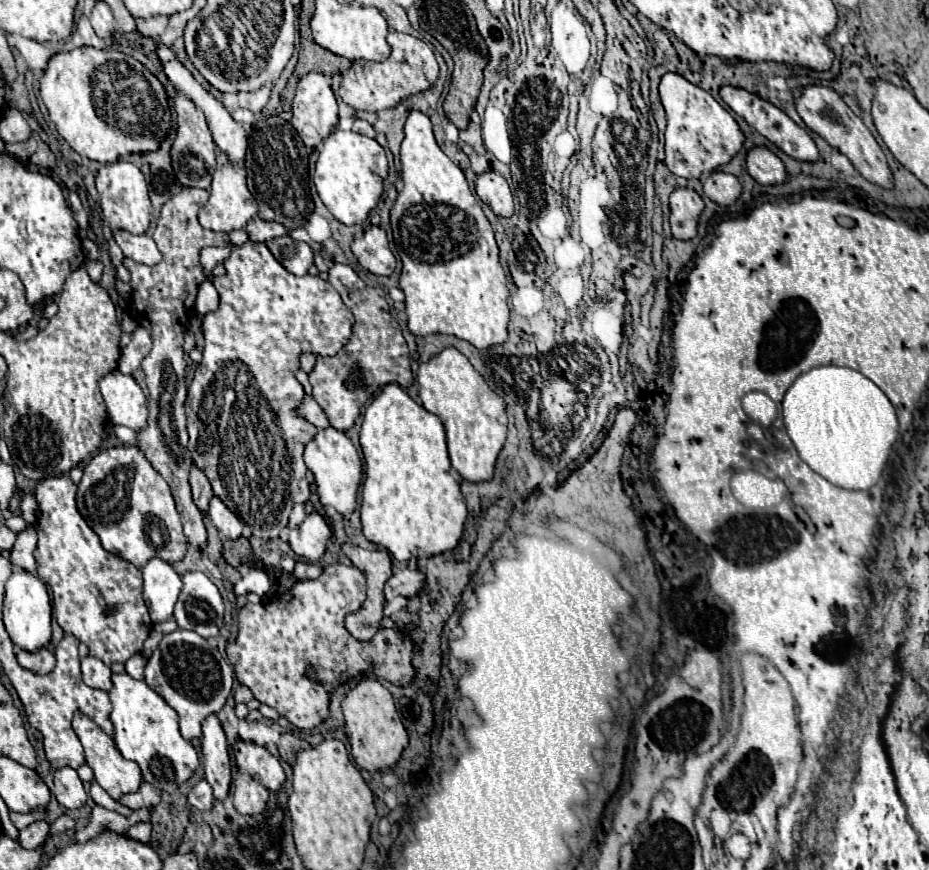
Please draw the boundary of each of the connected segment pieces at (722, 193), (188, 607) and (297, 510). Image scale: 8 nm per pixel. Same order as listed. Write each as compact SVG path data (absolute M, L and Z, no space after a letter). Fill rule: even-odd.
M712 172L704 180L704 194L718 202L718 204L730 204L734 202L742 192L742 186L734 174L728 172Z
M186 572L182 582L184 586L174 606L178 626L194 630L204 638L216 638L218 622L224 616L224 604L218 588L202 572Z
M310 501L301 504L294 504L289 516L287 528L293 528L304 521L306 516L314 511Z

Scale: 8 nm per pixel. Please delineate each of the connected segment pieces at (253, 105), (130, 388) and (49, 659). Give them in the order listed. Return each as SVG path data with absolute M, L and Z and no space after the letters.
M264 84L260 90L256 90L256 92L240 92L238 94L238 102L240 102L240 106L242 108L248 108L248 110L252 110L254 114L258 114L264 106L266 106L266 102L268 102L268 98L270 98L270 84Z
M112 370L110 374L102 376L100 392L106 402L108 418L114 424L122 424L132 430L142 430L146 426L146 396L130 374Z
M16 646L14 652L16 652L16 658L18 658L18 664L22 668L34 672L34 674L48 674L56 666L54 654L50 650L46 650L46 648L38 650L38 654L26 654L24 650L18 650L18 646Z

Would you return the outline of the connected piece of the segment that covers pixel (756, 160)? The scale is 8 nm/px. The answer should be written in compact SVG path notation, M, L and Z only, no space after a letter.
M754 146L748 150L746 168L758 184L780 184L786 180L786 168L782 160L766 146Z

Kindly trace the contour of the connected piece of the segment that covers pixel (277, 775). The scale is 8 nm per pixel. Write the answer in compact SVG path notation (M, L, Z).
M238 740L232 746L232 752L240 772L250 774L256 782L266 786L268 790L278 790L282 786L284 770L280 762L264 746Z

